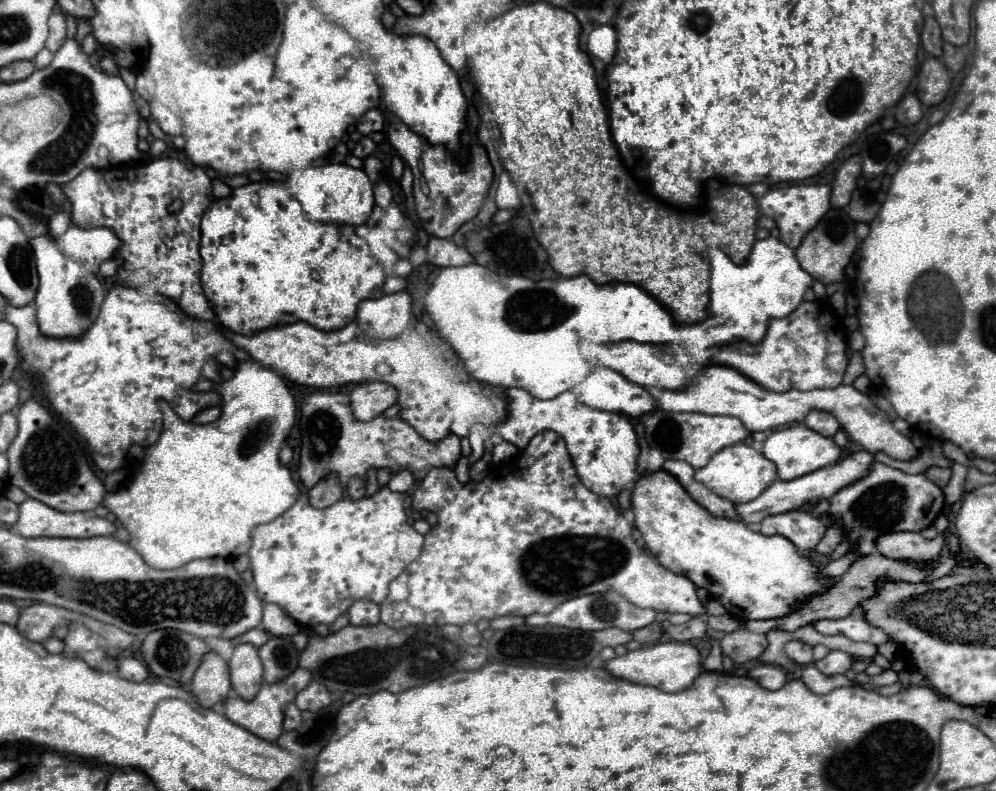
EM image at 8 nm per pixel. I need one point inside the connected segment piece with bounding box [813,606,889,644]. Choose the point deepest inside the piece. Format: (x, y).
(854, 627)

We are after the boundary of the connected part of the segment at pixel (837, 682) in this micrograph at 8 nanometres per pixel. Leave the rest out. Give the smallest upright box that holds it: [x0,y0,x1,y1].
[801,664,855,694]

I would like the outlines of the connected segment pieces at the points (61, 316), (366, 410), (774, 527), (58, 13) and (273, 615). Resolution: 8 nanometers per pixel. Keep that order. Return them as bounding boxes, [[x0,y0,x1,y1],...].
[[31,236,105,338],[349,382,397,420],[761,510,825,552],[47,4,67,52],[261,604,301,636]]

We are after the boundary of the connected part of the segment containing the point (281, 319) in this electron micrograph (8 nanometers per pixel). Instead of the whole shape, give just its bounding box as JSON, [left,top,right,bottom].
[201,182,385,336]

